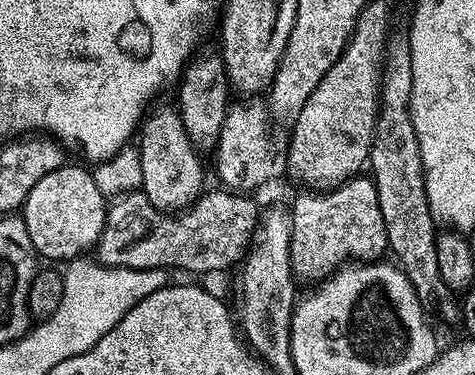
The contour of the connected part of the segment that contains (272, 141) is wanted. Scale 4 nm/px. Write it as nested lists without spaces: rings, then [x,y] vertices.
[[[247,97],[243,103],[232,102],[227,108],[227,116],[221,125],[219,140],[213,152],[215,171],[224,188],[238,189],[243,193],[254,192],[254,187],[279,179],[287,171],[286,134],[282,135],[273,122],[270,110],[262,98]]]

